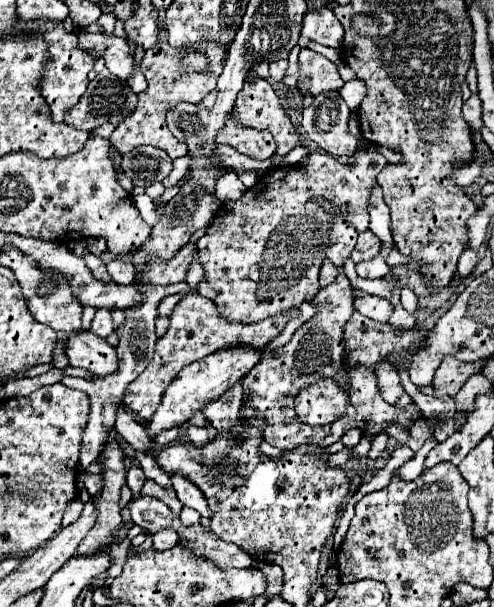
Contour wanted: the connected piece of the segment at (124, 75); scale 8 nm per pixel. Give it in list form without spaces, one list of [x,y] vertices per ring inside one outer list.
[[[88,33],[88,35],[78,35],[78,45],[80,49],[92,49],[92,45],[96,47],[96,51],[104,57],[106,53],[106,67],[110,69],[110,73],[118,75],[118,79],[122,81],[128,81],[134,73],[134,59],[130,55],[130,45],[126,39],[120,39],[120,37],[106,37],[102,33]]]

